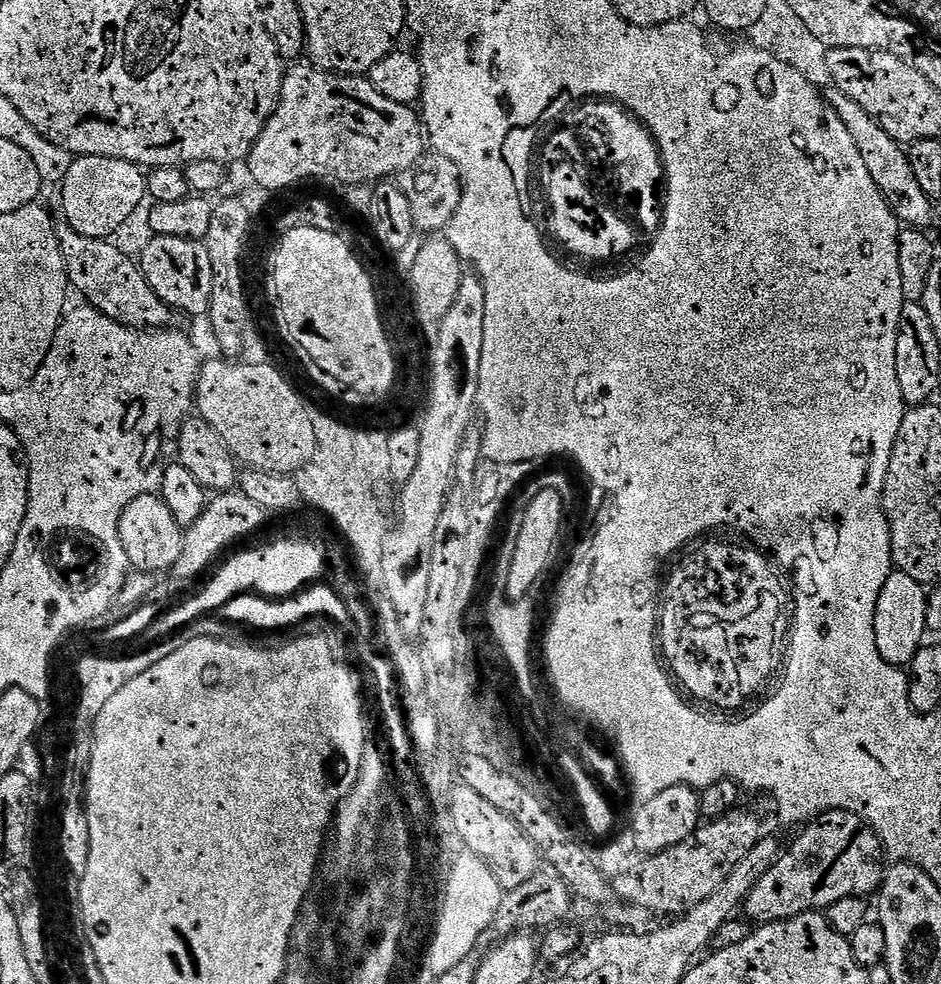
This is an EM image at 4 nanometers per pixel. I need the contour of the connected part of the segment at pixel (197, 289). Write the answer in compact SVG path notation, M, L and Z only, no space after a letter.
M153 235L143 248L138 263L151 289L173 311L182 310L192 316L207 315L211 304L213 272L212 262L203 241Z

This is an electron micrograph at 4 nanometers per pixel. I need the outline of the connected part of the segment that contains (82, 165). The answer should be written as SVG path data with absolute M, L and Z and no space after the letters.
M78 156L73 159L70 174L66 174L58 192L60 192L60 204L64 207L63 219L66 223L86 238L103 240L115 237L115 232L139 210L140 203L146 200L146 176L140 165L125 160L105 156Z

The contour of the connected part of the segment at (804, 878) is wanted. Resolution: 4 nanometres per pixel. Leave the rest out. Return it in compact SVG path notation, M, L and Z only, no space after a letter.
M821 812L808 826L809 828L789 848L787 845L781 851L780 857L770 866L770 870L766 870L766 874L762 874L754 890L750 890L747 900L742 905L742 912L753 920L753 925L776 924L780 920L789 920L803 912L825 910L839 899L851 896L868 898L871 892L873 895L879 889L882 879L882 845L875 830L862 817L853 812Z

